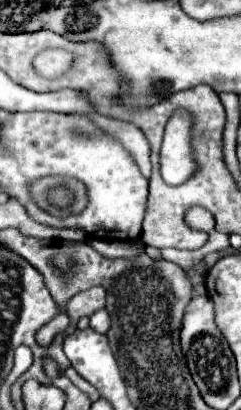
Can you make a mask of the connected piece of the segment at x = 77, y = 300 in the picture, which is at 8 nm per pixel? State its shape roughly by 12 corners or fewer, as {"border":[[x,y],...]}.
{"border":[[95,286],[67,304],[71,324],[63,334],[73,334],[81,316],[91,316],[106,304],[106,290]]}

